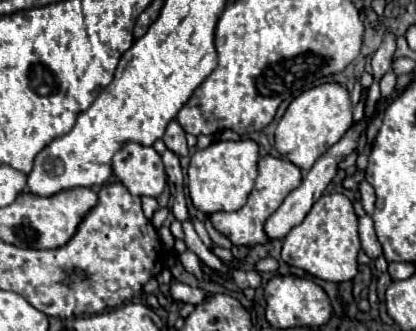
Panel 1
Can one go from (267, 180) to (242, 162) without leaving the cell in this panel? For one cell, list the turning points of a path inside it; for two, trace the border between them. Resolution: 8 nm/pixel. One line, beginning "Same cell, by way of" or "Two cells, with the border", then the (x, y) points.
Two cells, with the border (209, 215), (215, 214), (215, 212), (236, 212), (247, 204), (249, 194), (258, 176), (258, 161), (262, 154)

